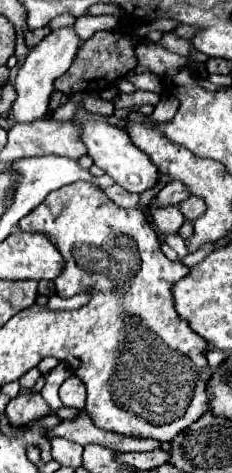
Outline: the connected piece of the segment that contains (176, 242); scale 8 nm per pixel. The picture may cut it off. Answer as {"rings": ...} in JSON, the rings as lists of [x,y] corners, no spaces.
{"rings":[[[176,234],[176,236],[166,236],[164,242],[166,242],[170,248],[174,248],[174,250],[178,252],[178,258],[180,258],[180,260],[184,260],[184,256],[188,254],[188,248],[186,248],[184,240],[182,240],[178,234]]]}

